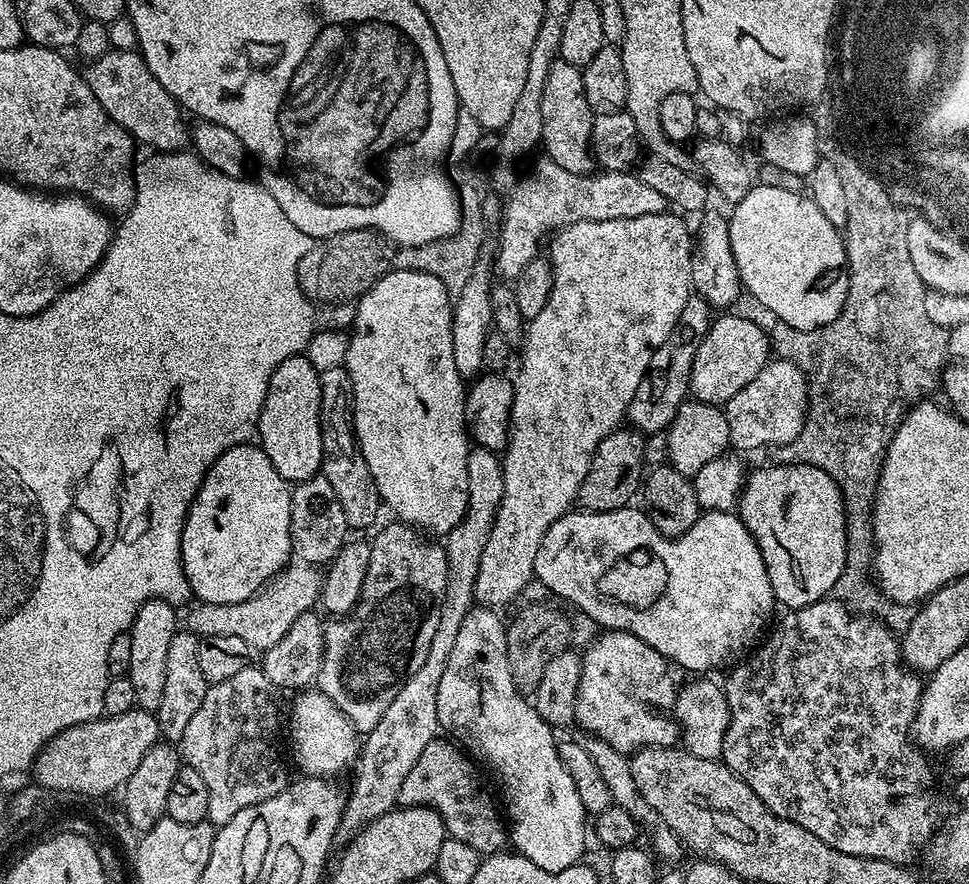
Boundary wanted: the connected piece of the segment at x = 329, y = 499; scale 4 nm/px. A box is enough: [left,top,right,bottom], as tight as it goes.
[290,474,350,566]

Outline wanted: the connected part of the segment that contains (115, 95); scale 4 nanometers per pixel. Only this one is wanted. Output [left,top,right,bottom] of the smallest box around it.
[82,48,190,153]

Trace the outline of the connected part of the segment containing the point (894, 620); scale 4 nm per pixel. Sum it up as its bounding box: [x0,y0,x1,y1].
[770,150,948,634]

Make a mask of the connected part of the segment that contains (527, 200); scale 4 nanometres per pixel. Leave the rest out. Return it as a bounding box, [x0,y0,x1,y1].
[494,158,669,281]

